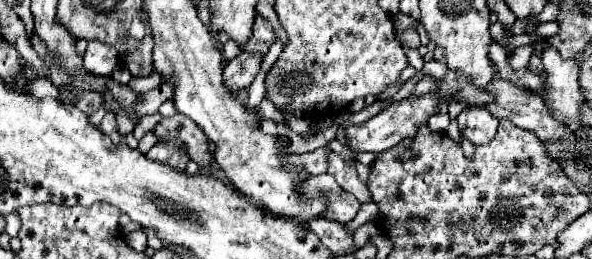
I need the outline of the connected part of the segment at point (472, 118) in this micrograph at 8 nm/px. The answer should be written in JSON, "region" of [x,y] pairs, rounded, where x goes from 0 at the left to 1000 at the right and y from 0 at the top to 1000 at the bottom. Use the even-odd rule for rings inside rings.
{"region":[[[782,421],[772,452],[775,506],[789,529],[799,560],[819,560],[836,529],[843,459],[836,459],[823,421]]]}

